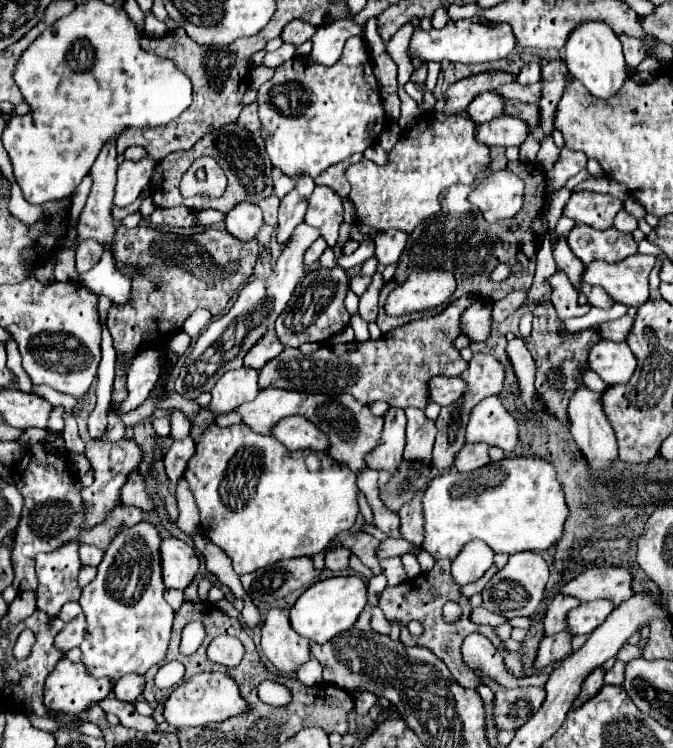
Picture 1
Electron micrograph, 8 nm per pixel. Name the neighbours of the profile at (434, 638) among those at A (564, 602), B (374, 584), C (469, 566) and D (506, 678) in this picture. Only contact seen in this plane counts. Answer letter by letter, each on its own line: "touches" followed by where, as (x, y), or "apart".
A: apart
B: touches (379, 593)
C: touches (452, 575)
D: touches (486, 636)

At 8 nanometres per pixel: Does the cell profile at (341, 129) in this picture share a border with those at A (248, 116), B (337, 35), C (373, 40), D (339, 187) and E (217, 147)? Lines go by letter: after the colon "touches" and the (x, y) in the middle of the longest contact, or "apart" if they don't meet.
A: touches (258, 116)
B: touches (338, 57)
C: touches (367, 45)
D: touches (333, 164)
E: touches (265, 149)

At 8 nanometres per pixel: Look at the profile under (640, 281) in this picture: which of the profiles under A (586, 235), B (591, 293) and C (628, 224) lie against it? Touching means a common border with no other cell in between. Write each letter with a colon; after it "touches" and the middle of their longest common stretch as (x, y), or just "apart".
A: touches (610, 261)
B: touches (601, 287)
C: apart

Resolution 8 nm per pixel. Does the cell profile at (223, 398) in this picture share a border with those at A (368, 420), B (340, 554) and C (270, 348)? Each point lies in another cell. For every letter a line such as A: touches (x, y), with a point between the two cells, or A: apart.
A: touches (248, 401)
B: apart
C: touches (250, 367)

